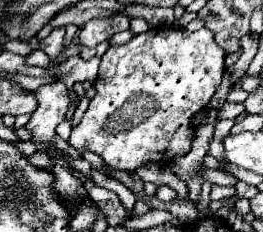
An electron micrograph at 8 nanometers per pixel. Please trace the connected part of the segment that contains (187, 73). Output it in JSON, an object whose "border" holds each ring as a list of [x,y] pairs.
{"border":[[[157,27],[139,33],[125,45],[109,47],[101,57],[99,75],[95,81],[97,95],[89,103],[81,123],[71,131],[69,143],[75,149],[97,153],[109,167],[121,171],[135,171],[145,163],[169,163],[175,157],[187,155],[195,135],[191,119],[195,113],[207,109],[213,93],[223,81],[223,73],[225,51],[213,41],[213,33],[209,33],[209,29],[191,33],[187,29]]]}

